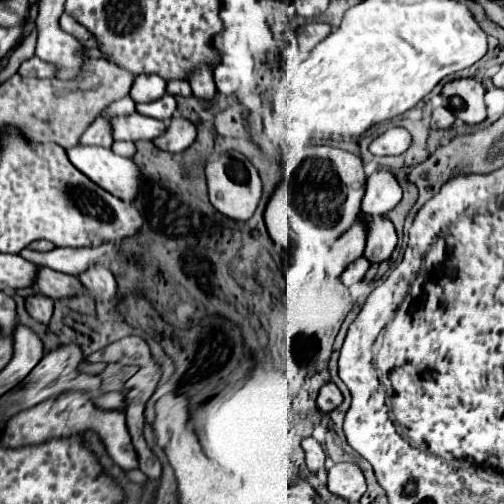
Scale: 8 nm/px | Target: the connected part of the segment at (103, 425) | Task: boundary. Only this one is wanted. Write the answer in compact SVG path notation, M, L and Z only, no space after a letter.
M73 390L73 392L65 392L65 394L57 394L33 408L27 408L19 414L15 414L7 426L5 426L5 434L3 434L3 444L5 446L25 446L25 444L41 444L49 438L57 438L57 436L71 436L75 432L87 432L87 430L97 430L111 454L111 458L123 468L123 470L135 470L139 468L137 464L137 454L135 448L131 444L129 432L127 432L127 424L125 424L125 414L123 412L105 412L99 410L91 396L83 390Z

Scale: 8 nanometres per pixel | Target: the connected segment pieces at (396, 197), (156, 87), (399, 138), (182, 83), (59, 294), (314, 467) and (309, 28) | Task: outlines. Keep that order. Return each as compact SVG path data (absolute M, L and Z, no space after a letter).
M379 170L367 178L365 200L361 212L389 212L401 200L401 186L393 172Z
M141 74L135 78L129 96L133 98L133 102L153 102L165 96L165 80L161 76Z
M389 128L369 144L369 152L377 156L403 154L411 144L411 136L405 128Z
M172 80L168 82L166 92L170 95L181 95L184 97L192 95L189 82L186 80Z
M39 268L39 276L35 286L49 298L53 300L65 300L65 298L73 298L79 288L83 290L83 286L79 284L77 276L71 274L63 274L63 272L55 272L49 268Z
M309 436L309 438L303 438L301 446L303 446L303 450L305 450L307 468L309 468L311 472L317 472L319 468L323 468L323 464L325 464L325 452L323 452L321 444L319 444L313 436Z
M309 22L297 30L297 40L299 40L299 50L301 52L311 52L321 40L325 40L331 34L331 26L325 22Z

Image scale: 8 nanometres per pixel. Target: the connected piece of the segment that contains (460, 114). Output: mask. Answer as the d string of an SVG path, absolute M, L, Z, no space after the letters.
M455 78L447 82L441 90L443 106L455 114L455 118L467 124L479 124L485 120L485 102L483 86L475 78Z

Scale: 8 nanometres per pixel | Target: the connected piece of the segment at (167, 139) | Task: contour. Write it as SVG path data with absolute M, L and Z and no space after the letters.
M171 118L167 130L155 138L155 146L161 150L185 150L195 140L195 124L187 118Z

